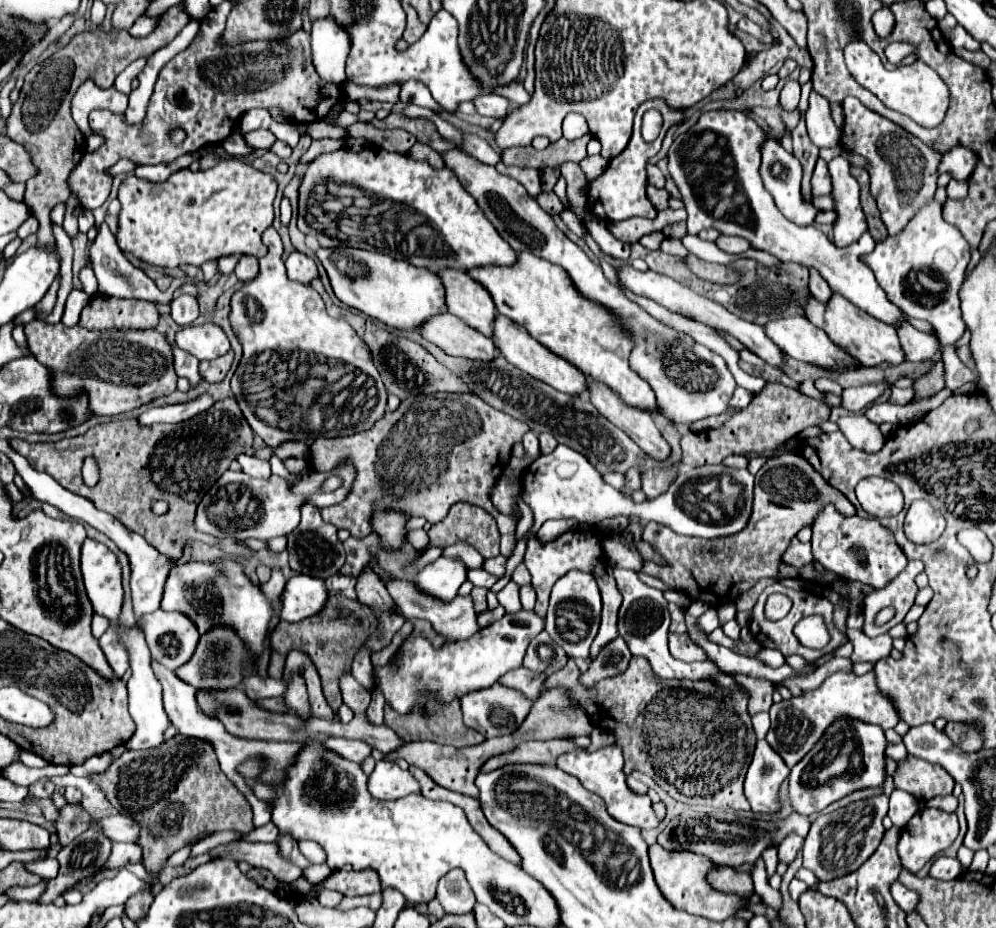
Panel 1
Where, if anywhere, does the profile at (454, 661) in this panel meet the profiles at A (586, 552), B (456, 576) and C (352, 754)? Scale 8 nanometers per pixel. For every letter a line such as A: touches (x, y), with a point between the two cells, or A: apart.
A: touches (538, 615)
B: apart
C: apart

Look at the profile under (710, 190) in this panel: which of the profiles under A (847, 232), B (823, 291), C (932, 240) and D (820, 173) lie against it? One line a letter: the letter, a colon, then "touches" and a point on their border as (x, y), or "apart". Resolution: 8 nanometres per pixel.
A: touches (851, 243)
B: touches (823, 278)
C: touches (879, 284)
D: apart

